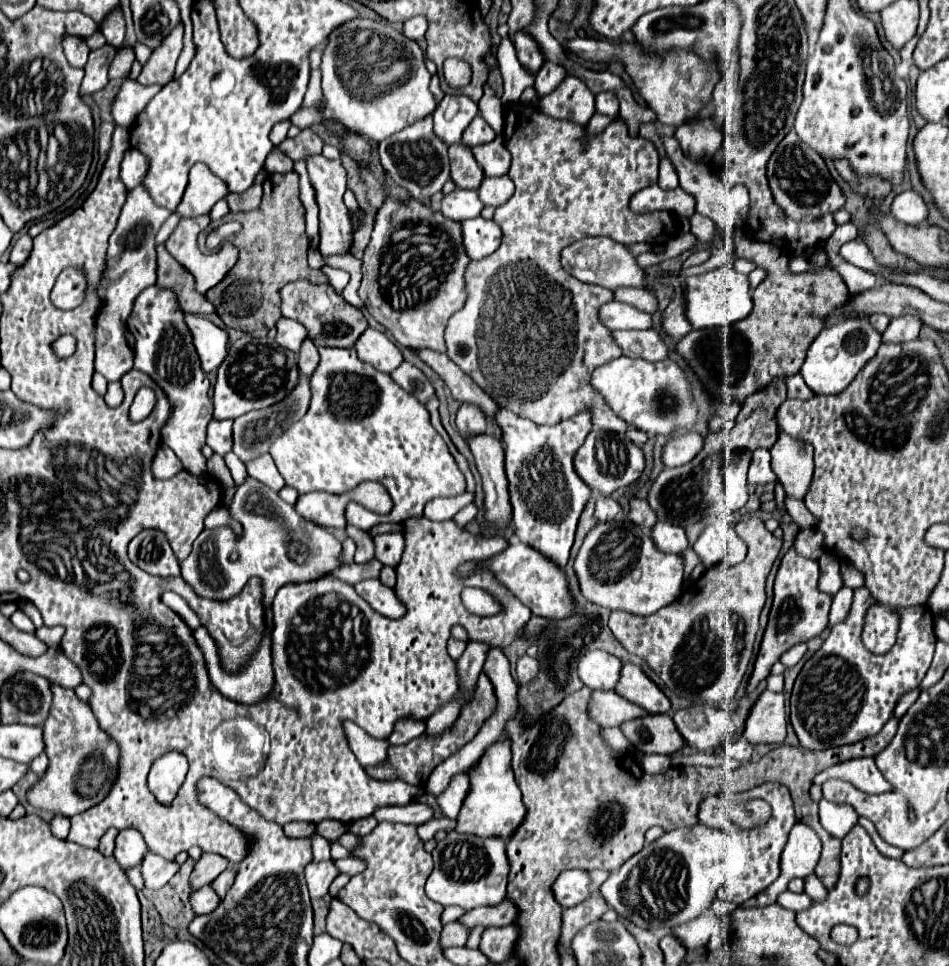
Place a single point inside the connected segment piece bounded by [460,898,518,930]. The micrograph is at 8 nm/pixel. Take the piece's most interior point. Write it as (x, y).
(505, 913)

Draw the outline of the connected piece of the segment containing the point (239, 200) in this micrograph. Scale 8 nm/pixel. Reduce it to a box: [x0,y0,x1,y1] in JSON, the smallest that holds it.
[226,186,262,212]

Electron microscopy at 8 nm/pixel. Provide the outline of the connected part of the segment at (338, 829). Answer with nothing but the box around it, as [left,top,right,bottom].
[316,822,348,844]

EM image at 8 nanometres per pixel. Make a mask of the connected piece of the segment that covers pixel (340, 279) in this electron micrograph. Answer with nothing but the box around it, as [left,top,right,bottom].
[322,266,350,294]

